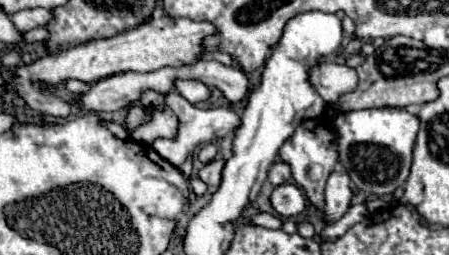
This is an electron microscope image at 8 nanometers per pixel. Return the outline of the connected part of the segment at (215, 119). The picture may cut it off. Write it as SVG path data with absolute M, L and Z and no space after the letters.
M169 93L167 95L167 105L175 111L175 115L179 117L179 127L177 127L177 135L175 135L175 139L155 139L153 141L153 149L165 159L165 161L169 161L171 165L175 165L175 167L179 167L181 163L185 163L185 159L187 157L191 157L193 153L195 153L195 149L197 147L201 147L201 145L205 145L205 143L211 143L211 141L215 141L215 139L222 139L221 146L224 150L223 161L226 161L231 157L231 145L233 142L233 131L239 127L239 123L241 123L241 119L239 119L239 115L233 111L233 109L223 109L223 107L219 107L219 109L201 109L201 107L195 107L195 105L191 105L187 99L183 99L179 93Z

